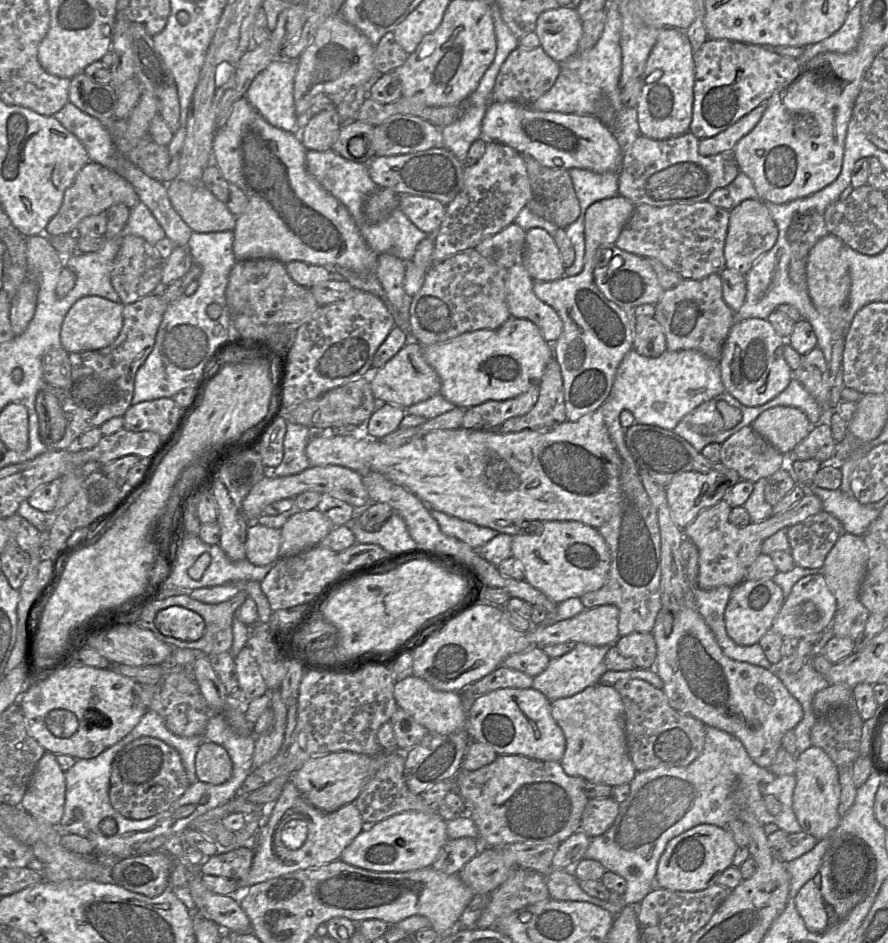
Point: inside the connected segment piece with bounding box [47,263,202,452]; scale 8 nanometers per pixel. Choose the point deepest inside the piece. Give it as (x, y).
(101, 387)

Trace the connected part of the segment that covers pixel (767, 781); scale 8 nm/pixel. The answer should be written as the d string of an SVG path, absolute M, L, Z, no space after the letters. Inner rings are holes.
M706 727L705 747L701 755L685 767L654 768L638 772L630 782L629 797L620 803L619 814L609 830L591 838L585 859L600 862L606 871L613 872L626 880L626 890L621 905L597 899L597 904L613 916L617 916L627 905L640 904L656 887L655 879L659 860L670 840L701 824L724 827L731 820L739 819L739 810L750 811L765 826L775 824L789 835L802 832L793 811L793 796L796 787L794 775L775 776L769 769L756 765L743 744L734 736L714 727ZM765 796L775 796L782 805L782 812L772 816L764 804Z

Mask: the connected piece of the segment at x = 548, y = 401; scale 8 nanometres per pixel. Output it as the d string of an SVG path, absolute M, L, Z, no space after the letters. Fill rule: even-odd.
M554 356L545 368L539 387L539 396L534 407L522 416L503 422L498 427L499 432L545 430L567 421L561 368Z

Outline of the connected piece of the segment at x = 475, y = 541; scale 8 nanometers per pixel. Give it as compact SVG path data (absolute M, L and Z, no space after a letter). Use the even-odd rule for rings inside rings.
M431 510L431 515L445 534L461 540L473 549L479 549L499 534L491 528L476 525L438 510Z

